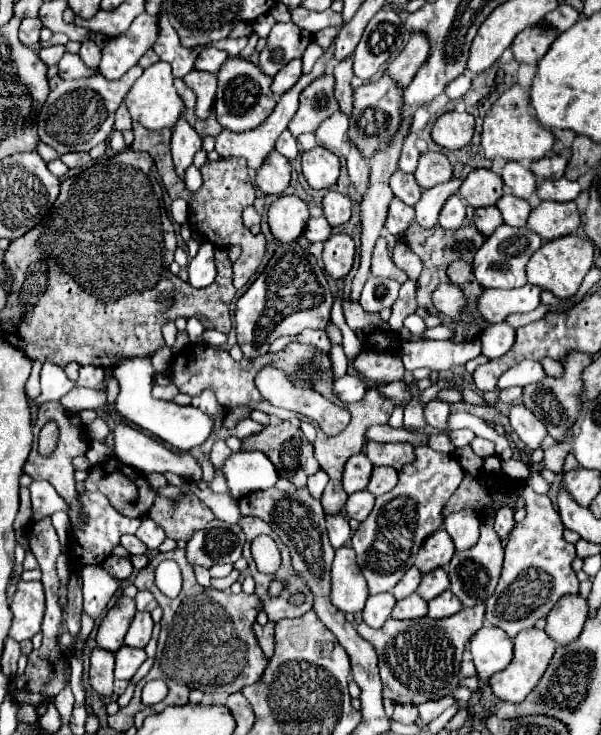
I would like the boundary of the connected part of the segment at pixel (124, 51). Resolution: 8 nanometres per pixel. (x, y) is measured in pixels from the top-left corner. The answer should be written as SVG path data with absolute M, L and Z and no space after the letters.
M143 12L133 20L127 32L111 40L103 48L103 58L99 64L99 72L107 76L107 80L121 78L137 60L155 44L159 36L159 18Z

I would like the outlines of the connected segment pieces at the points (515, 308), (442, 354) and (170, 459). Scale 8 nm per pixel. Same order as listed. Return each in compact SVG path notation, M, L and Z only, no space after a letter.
M525 284L515 290L483 290L477 300L477 308L487 326L493 326L505 322L509 314L535 310L539 306L539 294L541 288L533 284Z
M427 340L423 344L401 344L399 356L409 372L417 368L429 370L451 370L459 364L465 364L481 354L479 340L465 342L437 342Z
M123 422L117 424L111 432L113 432L113 438L115 438L113 452L123 464L129 464L131 468L137 468L137 470L141 470L145 474L149 474L149 472L161 472L161 474L163 472L173 472L173 474L177 474L177 476L181 476L181 478L185 478L189 482L199 482L201 480L201 464L191 454L173 452L173 450L165 448L161 442L147 436L145 432L137 430L137 428L129 426L129 424L123 424Z

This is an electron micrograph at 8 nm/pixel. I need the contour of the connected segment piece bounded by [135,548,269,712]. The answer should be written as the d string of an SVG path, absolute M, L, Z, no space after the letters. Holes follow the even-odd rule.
M175 548L165 554L159 552L157 556L153 556L149 566L145 570L139 570L135 586L137 590L149 590L163 608L159 646L155 664L149 672L149 680L165 680L169 686L169 694L163 702L155 704L155 712L161 712L169 704L187 704L187 696L193 688L199 688L203 692L231 694L239 692L249 684L255 684L263 676L263 670L267 668L269 660L263 656L251 628L251 618L255 618L257 612L263 608L257 594L229 594L199 586L193 576L193 568L185 560L185 550L181 548ZM165 558L173 558L183 572L183 590L175 600L165 598L153 582L153 572L157 564Z

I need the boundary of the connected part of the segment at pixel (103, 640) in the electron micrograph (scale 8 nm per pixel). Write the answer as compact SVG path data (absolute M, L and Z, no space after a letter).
M121 596L117 604L105 614L97 630L97 644L103 650L117 652L123 646L123 638L135 616L135 600Z

